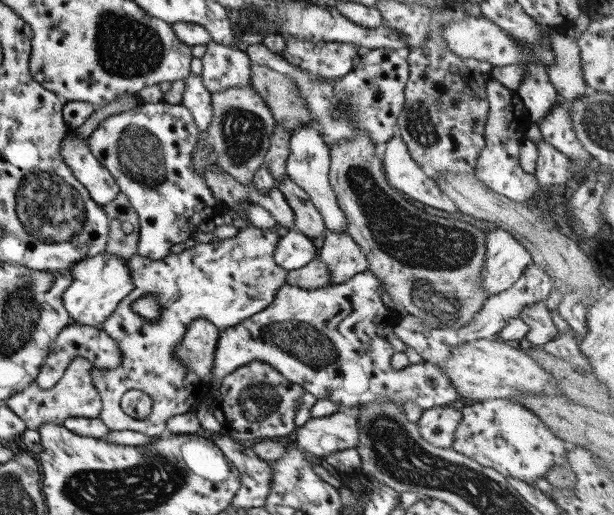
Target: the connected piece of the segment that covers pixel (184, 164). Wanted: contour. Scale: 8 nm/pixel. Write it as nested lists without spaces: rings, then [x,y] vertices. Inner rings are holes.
[[[160,100],[156,103],[145,103],[139,102],[135,107],[128,109],[125,112],[111,115],[101,123],[99,126],[95,128],[95,130],[87,137],[86,145],[88,146],[89,152],[109,173],[111,176],[115,178],[115,184],[118,186],[118,192],[123,194],[125,198],[131,204],[131,207],[135,210],[135,213],[138,215],[138,244],[136,248],[136,254],[141,257],[150,258],[151,260],[161,260],[163,257],[166,257],[170,254],[171,245],[175,245],[175,243],[182,243],[185,239],[191,237],[197,231],[197,225],[199,223],[205,223],[205,221],[210,221],[214,215],[220,212],[221,209],[224,208],[224,205],[219,203],[217,198],[213,198],[213,194],[211,194],[211,190],[209,190],[209,186],[204,183],[203,179],[201,179],[193,167],[191,165],[191,156],[193,155],[193,151],[197,147],[197,137],[199,137],[199,129],[195,127],[195,123],[193,123],[193,118],[191,118],[191,113],[189,110],[181,103],[179,104],[169,104],[164,100]]]

